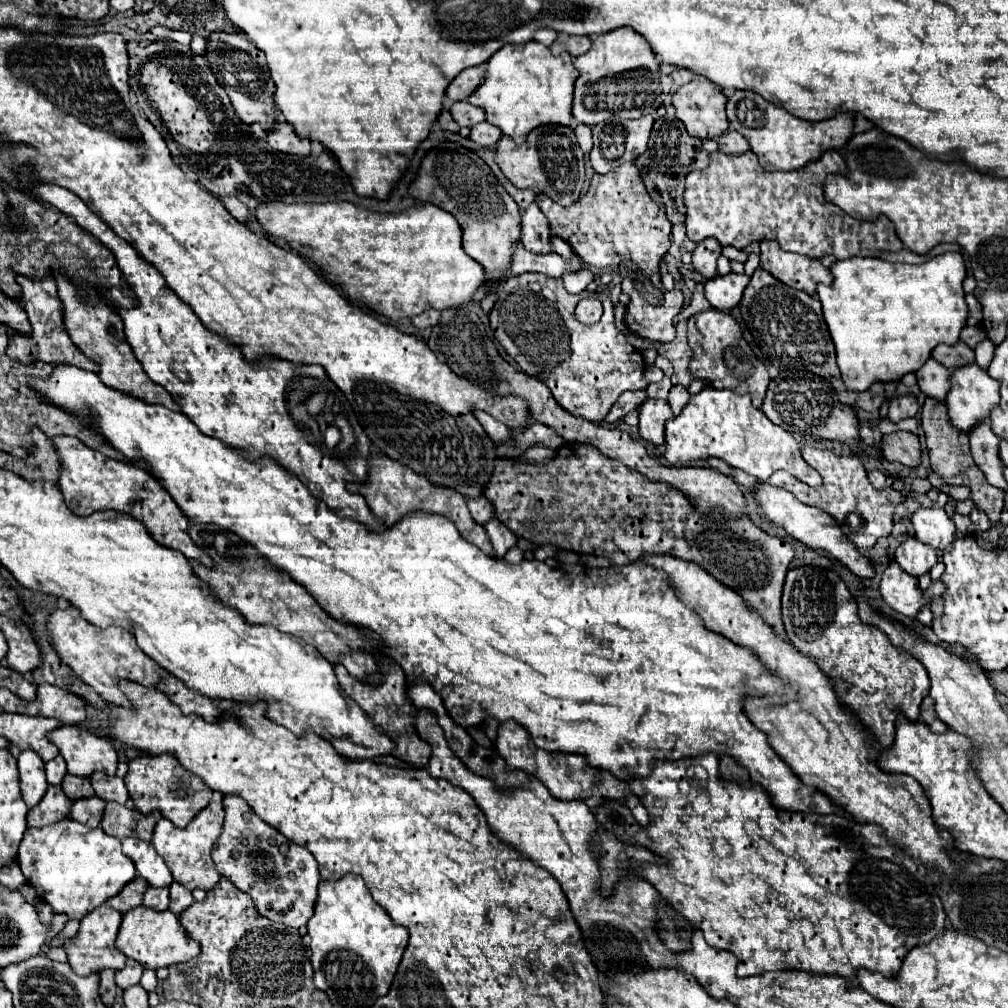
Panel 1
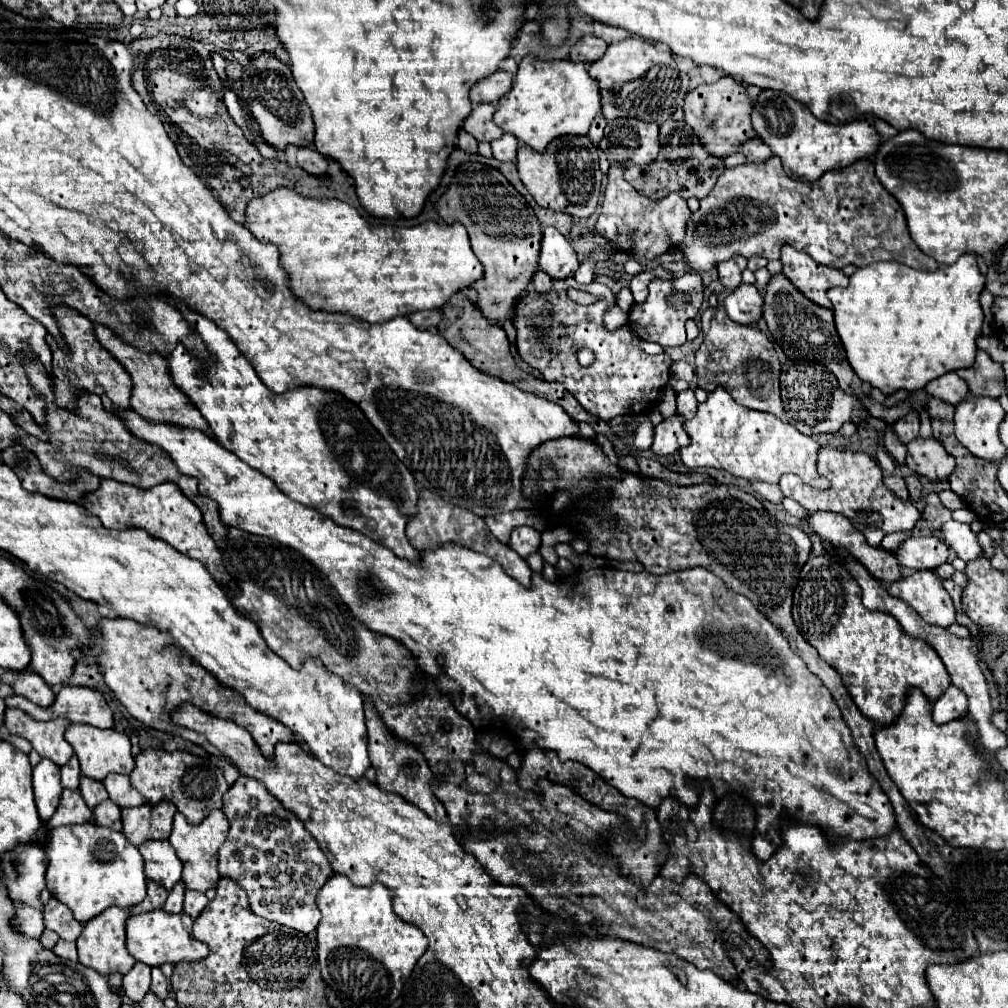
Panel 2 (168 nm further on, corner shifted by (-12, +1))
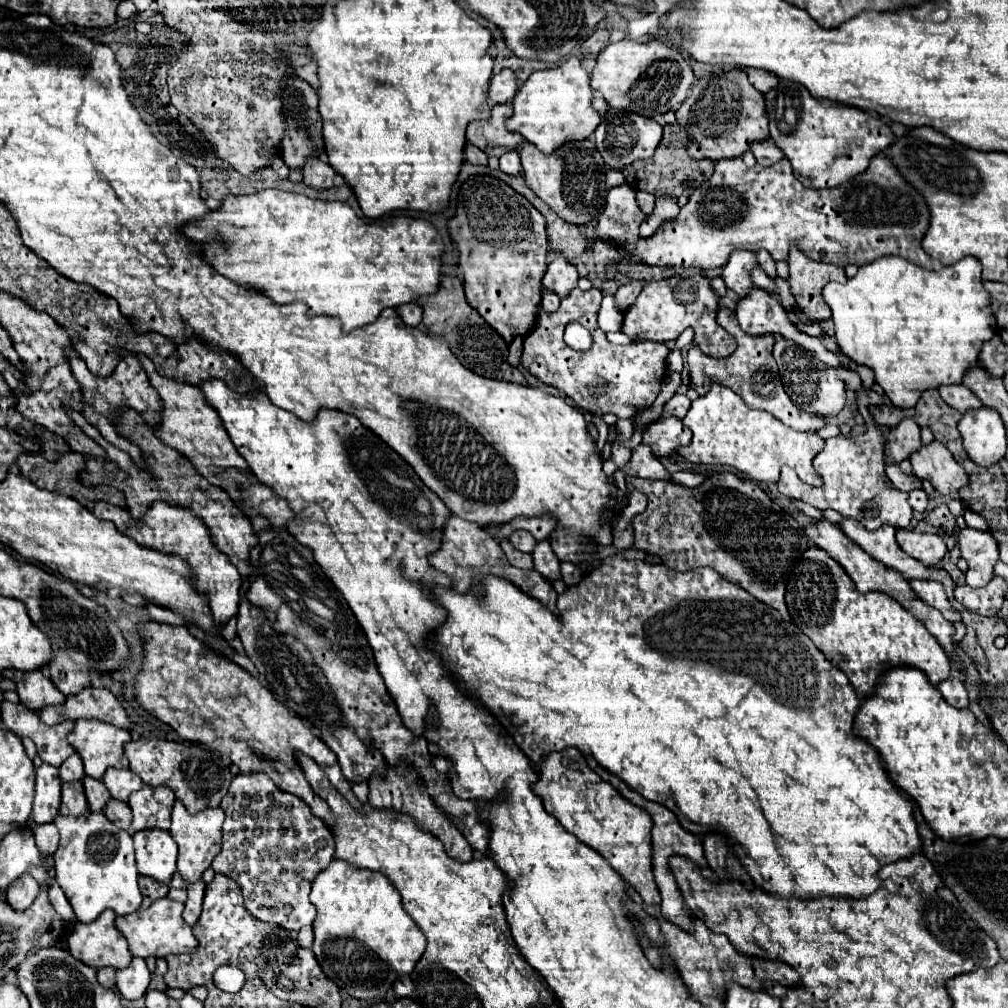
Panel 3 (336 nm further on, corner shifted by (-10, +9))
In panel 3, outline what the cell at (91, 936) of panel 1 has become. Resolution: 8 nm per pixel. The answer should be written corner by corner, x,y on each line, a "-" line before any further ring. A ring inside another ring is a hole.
111,909
103,911
89,925
75,923
67,935
67,949
75,959
95,969
123,969
133,959
125,937
115,927
115,913

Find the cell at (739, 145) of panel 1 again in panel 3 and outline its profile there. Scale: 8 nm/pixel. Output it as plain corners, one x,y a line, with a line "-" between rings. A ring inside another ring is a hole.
771,139
767,141
761,141
761,143
753,143
751,145
751,153
755,155
757,163
759,165
771,165
771,163
777,163
779,159
783,159
783,151
779,151
775,147
775,143
771,143

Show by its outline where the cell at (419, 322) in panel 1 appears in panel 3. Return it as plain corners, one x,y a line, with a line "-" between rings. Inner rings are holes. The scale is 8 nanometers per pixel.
407,303
407,305
397,307
397,313
399,313
401,321
403,321
405,325
409,325
409,327
417,327
417,325
421,323
421,315
423,315
421,307
415,305
415,303

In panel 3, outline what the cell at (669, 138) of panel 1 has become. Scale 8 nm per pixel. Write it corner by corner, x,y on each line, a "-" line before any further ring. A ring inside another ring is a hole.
665,125
663,127
663,139
659,143
659,147
655,149
655,155
651,159
639,159
633,165
623,169
623,175
627,179
629,187
647,191
655,197
663,197
663,195
673,195
673,197
681,197
681,195
691,195
701,183
705,183
711,173
715,163
709,159
701,159
695,161
687,155
687,133
681,125

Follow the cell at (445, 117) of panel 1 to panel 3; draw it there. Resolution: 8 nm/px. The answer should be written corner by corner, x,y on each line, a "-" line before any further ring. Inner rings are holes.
473,145
465,147
465,159
469,163
475,163
475,165
487,165
487,155
483,155
483,151
479,147
473,147

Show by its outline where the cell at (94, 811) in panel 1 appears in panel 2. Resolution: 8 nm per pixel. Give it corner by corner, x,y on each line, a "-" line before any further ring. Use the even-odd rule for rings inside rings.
107,799
105,803
99,803
93,809
93,817
95,817
95,823
101,825
101,827
121,831
121,809
113,801

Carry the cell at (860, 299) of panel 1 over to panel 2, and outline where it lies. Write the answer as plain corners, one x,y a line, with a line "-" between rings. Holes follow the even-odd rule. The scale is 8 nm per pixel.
965,253
961,255
955,263
947,265
947,267
939,267
937,271
919,271
919,269
911,269
907,265
901,265
901,263
893,263
893,261
887,261
887,263
871,263
869,267
859,267
851,277
849,277
849,285
845,289
829,289
827,297
831,299
833,303
833,313
835,313
835,325
837,325
837,333
843,341
843,347
845,347
845,353
847,353
847,359
853,367
853,371
859,375
861,381
865,383
871,383
871,387
883,391
883,393
893,393
897,389
907,389
907,391
917,391
917,389
923,389
931,379
937,379
949,371
955,371
959,367
969,367
975,359
975,353
977,353
977,345
975,345
975,339
979,337
981,333
981,323
983,323
983,309
981,309
981,303
979,303
979,293
983,291
983,275
981,271
977,271
977,261
975,261
975,255
971,253

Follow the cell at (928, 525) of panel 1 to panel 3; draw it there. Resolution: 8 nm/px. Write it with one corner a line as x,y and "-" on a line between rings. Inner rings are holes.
971,527
959,531
961,557
969,563
967,585
983,587
993,579
993,567
999,561
999,545
991,533

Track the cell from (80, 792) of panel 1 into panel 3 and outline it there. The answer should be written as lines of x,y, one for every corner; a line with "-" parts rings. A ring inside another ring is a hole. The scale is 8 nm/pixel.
85,777
83,785
85,785
85,795
87,795
87,801
89,801
89,809
91,811
103,811
103,807
111,799
111,795
109,795
107,787
103,785
103,781

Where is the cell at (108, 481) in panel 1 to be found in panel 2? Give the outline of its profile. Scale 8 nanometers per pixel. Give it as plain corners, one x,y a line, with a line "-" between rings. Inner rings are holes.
101,479
101,487
89,495
83,495
83,507
99,517
99,521
107,529
123,529
123,527
141,527
149,535
167,541
171,547
175,547
179,553
193,557
201,561
215,581
231,583
231,575
227,573
223,565
221,551
217,549
215,541
207,533
203,525
201,511
181,493
181,489
175,483
161,483
151,489
139,489
135,485
125,485
113,479

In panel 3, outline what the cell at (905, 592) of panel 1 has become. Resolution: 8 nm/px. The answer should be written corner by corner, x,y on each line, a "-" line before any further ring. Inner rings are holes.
913,579
913,581
911,581
911,587
913,587
913,591
919,595
921,601
925,601
927,605
937,607
947,621
951,621
951,623
961,621
961,613
951,607
951,603
949,603
949,599
947,599
943,587
941,587
937,581

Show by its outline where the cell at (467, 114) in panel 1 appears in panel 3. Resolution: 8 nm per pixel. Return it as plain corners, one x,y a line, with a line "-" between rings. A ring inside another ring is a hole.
495,105
489,121
473,121
467,127
467,141
479,147
489,157
501,157
511,149
517,149
525,139
517,133
507,131
505,119
511,117
511,105
-
507,147
507,149
497,149

